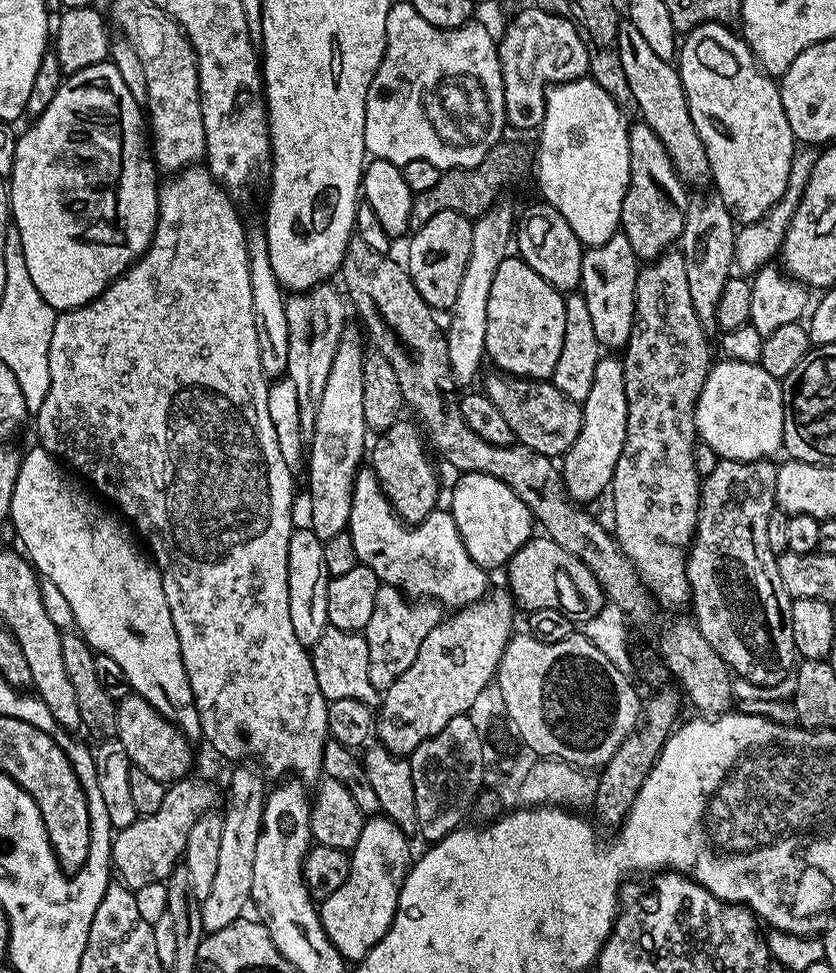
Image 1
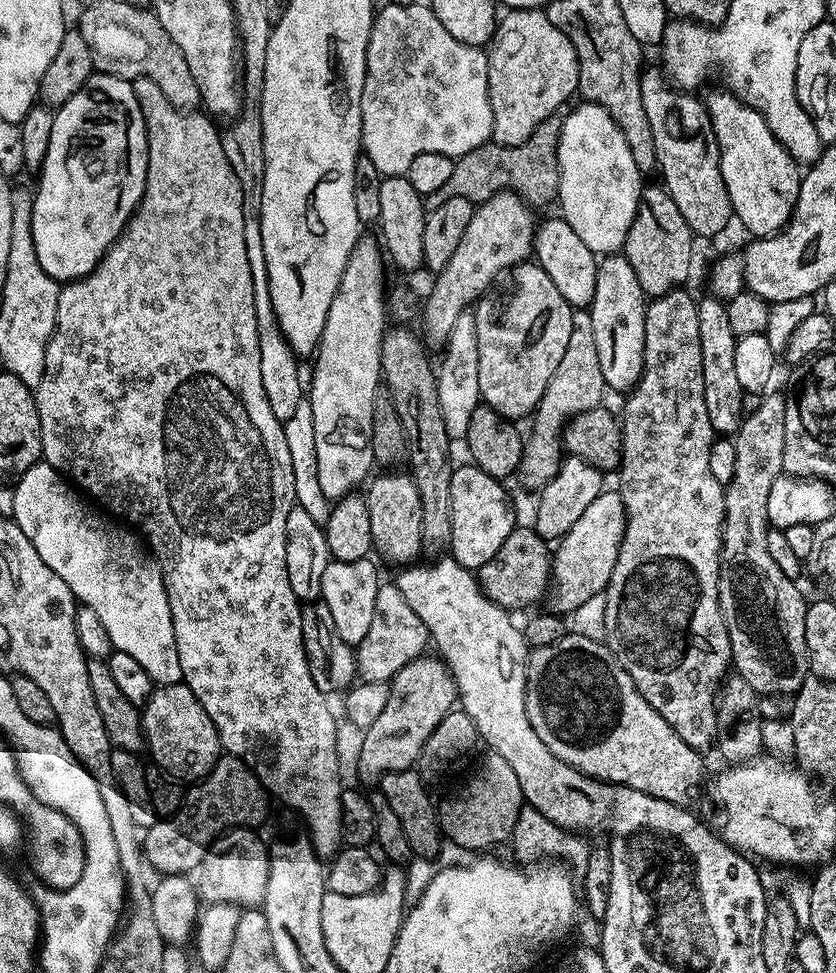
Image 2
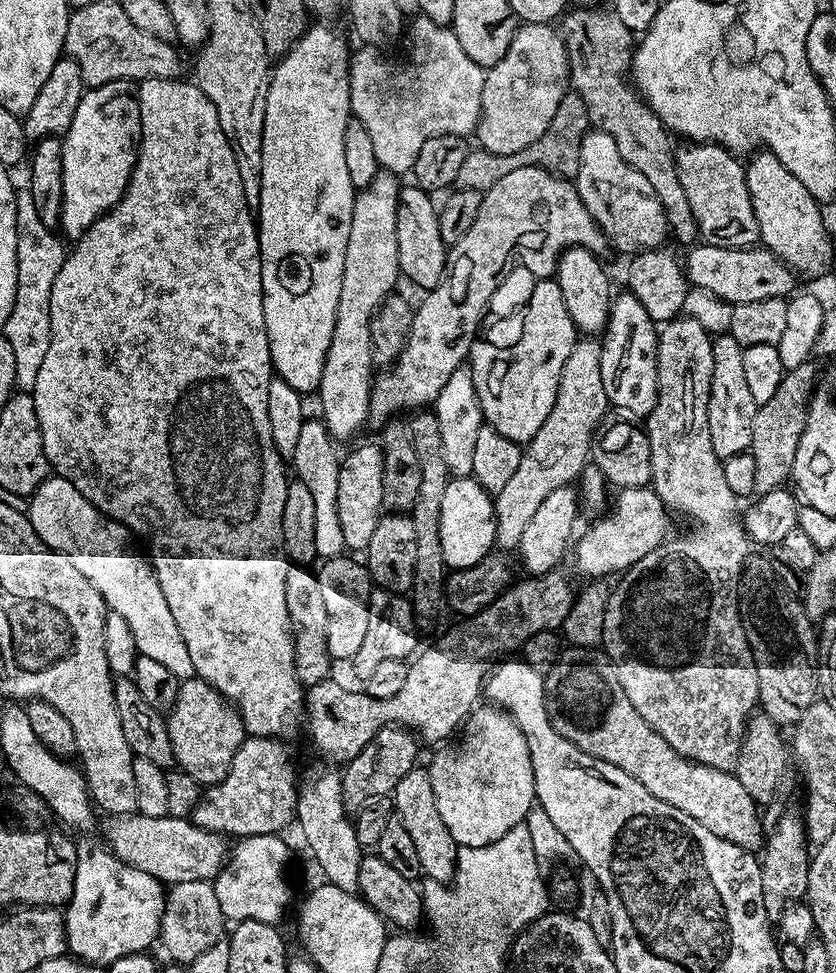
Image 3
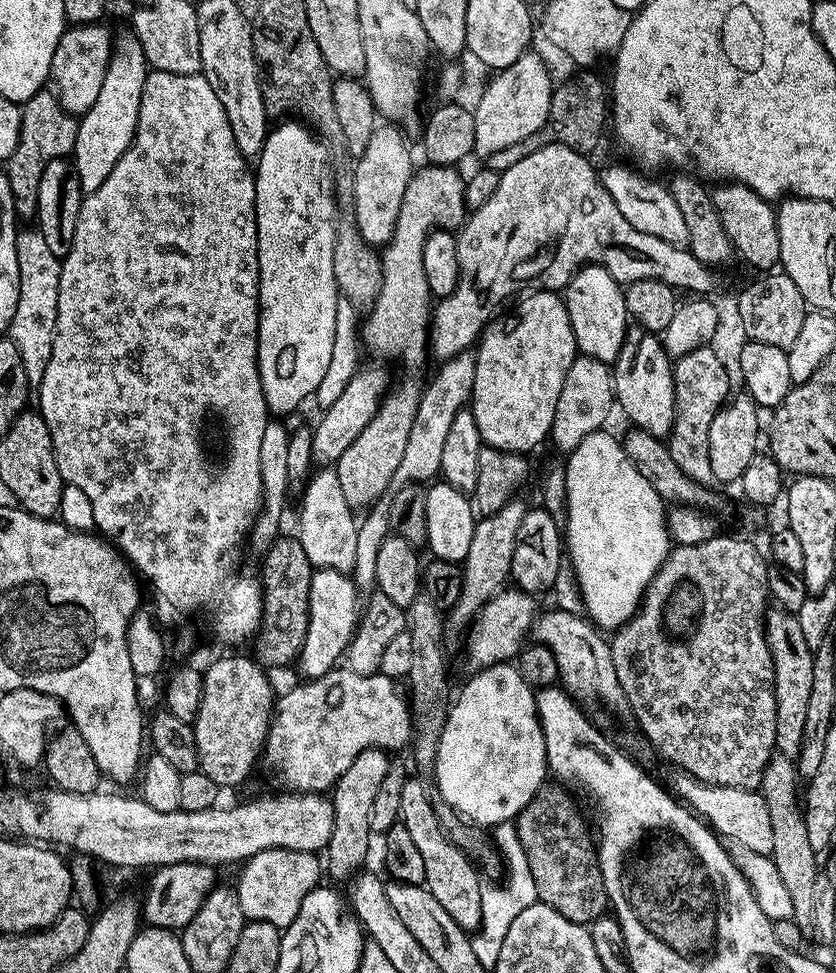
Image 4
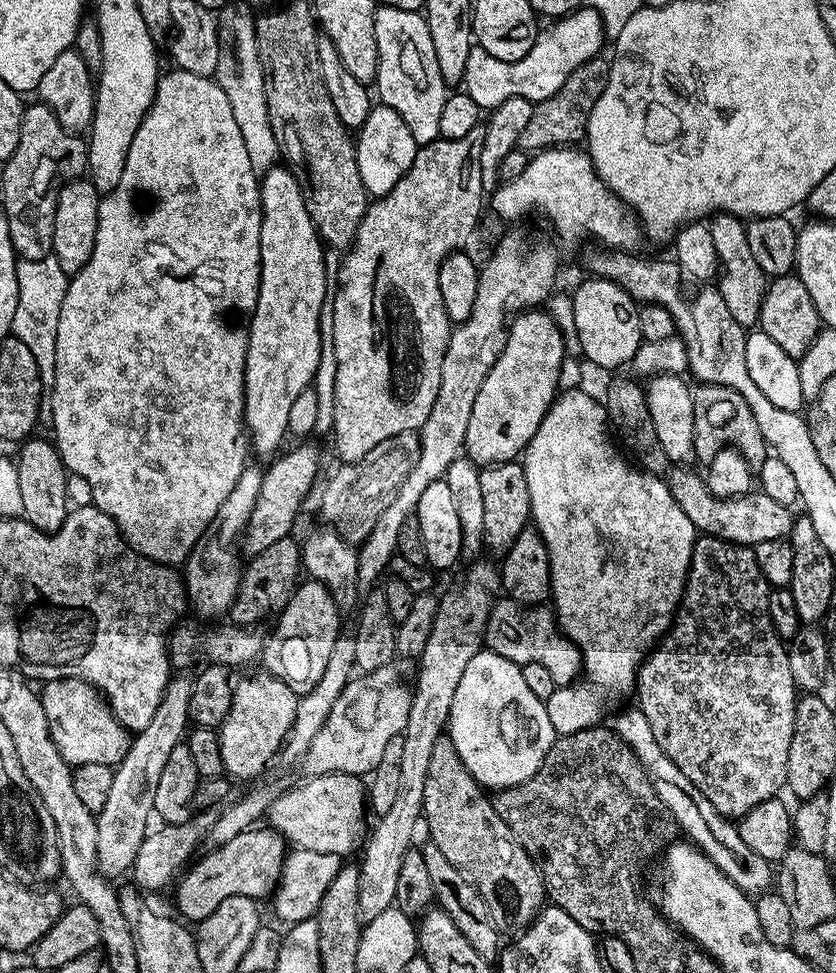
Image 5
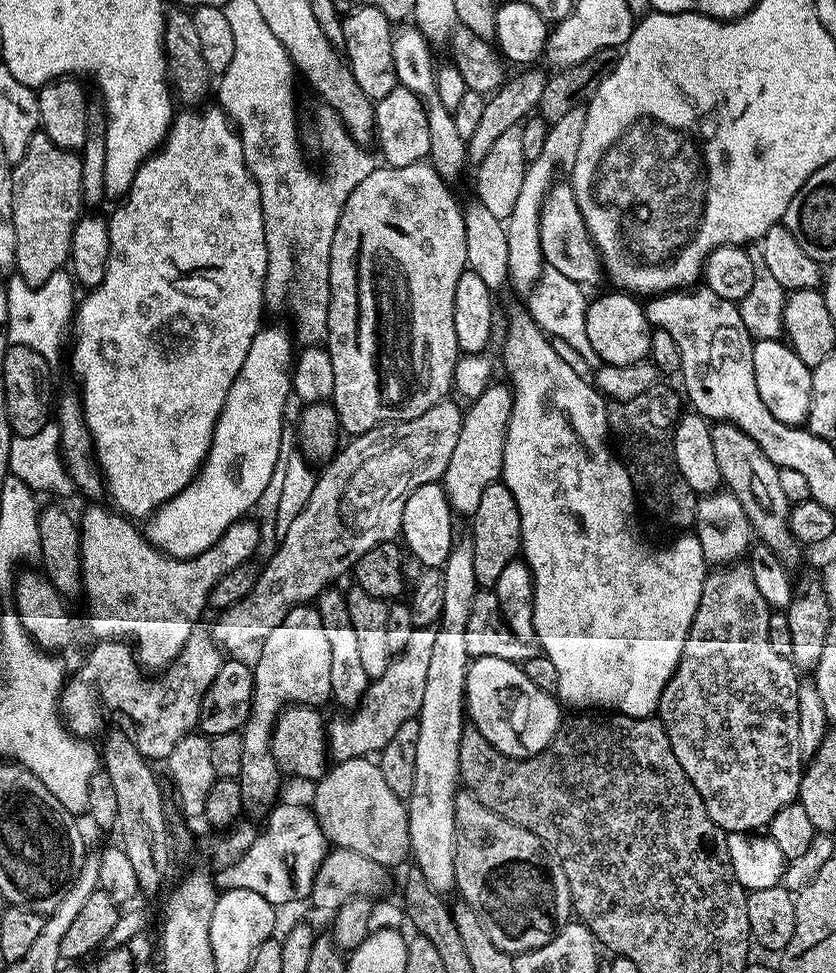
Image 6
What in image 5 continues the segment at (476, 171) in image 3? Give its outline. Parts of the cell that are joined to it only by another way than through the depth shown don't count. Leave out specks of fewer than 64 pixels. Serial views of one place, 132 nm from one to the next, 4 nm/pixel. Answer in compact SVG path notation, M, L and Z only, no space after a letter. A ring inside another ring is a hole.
M595 58L582 62L556 94L533 107L530 123L520 135L519 147L529 154L535 154L543 152L545 148L576 146L587 137L590 110L594 110L594 102L602 98L602 90L606 90L608 81L610 64L607 59L602 59Z

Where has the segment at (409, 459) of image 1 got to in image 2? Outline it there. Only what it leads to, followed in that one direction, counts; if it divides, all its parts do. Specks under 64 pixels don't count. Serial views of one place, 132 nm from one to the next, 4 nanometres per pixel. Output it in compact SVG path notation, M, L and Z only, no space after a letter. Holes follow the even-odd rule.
M384 470L380 472L381 476L373 475L367 481L364 501L370 510L370 534L375 555L388 564L408 566L422 552L422 498L418 498L418 486L414 486L411 475L407 471L398 471L402 470Z

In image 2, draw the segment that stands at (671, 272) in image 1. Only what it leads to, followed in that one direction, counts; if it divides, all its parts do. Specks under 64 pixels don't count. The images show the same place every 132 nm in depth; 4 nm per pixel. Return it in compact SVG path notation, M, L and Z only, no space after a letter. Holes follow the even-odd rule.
M688 290L667 292L661 296L649 299L646 310L646 342L644 343L644 369L636 387L627 393L622 412L622 431L624 433L624 447L622 459L618 469L620 485L618 491L624 499L624 509L628 515L626 530L622 538L622 546L618 550L618 562L614 562L614 574L610 574L606 594L606 630L604 640L608 648L618 658L618 662L630 674L634 686L670 722L670 726L694 749L704 750L704 747L716 736L716 716L718 717L718 693L722 681L729 675L732 664L732 647L730 634L726 630L726 622L722 618L720 599L718 598L718 578L720 577L720 547L724 541L724 490L725 485L720 484L714 474L710 474L710 450L714 433L710 426L710 414L706 414L706 394L702 382L702 346L698 342L698 310L697 301L692 300Z

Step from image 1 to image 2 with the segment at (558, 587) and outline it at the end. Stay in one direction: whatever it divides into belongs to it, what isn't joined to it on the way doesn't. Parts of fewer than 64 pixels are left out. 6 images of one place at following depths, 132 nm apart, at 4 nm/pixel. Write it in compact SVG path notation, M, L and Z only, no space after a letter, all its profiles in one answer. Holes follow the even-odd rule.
M514 526L510 534L506 534L506 542L490 558L490 562L478 569L480 591L490 598L500 608L515 610L515 608L528 608L540 599L547 597L552 582L552 558L549 541L543 540L536 532L535 527L520 528Z

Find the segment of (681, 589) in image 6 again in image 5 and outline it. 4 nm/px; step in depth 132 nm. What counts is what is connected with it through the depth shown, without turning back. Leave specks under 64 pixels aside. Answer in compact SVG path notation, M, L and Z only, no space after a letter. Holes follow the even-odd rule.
M561 391L546 410L546 414L542 418L542 426L538 426L534 438L530 438L530 442L522 453L526 490L530 490L530 510L532 511L530 520L536 531L539 532L542 542L546 546L546 554L550 558L550 578L552 579L550 604L556 613L556 622L559 624L561 632L570 637L574 646L578 646L582 665L582 678L577 679L574 684L566 685L565 688L557 688L554 694L550 694L550 698L546 702L550 714L550 726L554 726L557 736L578 734L578 730L597 727L603 721L600 719L603 718L604 711L611 706L612 702L619 696L626 695L627 692L629 695L635 689L636 674L640 671L644 657L652 651L660 637L668 631L668 627L672 625L672 617L676 615L676 610L680 606L680 599L684 596L684 584L688 581L688 567L692 561L692 551L698 539L696 527L671 496L667 483L659 475L633 466L621 455L610 435L608 412L604 409L603 403L597 397L595 400L590 393L584 391Z

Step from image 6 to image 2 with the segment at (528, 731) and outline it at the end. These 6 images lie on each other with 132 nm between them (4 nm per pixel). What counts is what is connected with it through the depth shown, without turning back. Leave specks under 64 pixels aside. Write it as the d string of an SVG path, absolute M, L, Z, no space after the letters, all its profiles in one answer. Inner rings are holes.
M492 754L489 757L484 768L478 769L476 777L465 786L464 792L458 793L445 808L441 807L438 812L443 835L458 846L469 850L476 850L476 848L492 850L495 844L500 844L503 840L505 843L511 837L514 822L518 822L518 814L525 803L514 770L506 766L501 756Z

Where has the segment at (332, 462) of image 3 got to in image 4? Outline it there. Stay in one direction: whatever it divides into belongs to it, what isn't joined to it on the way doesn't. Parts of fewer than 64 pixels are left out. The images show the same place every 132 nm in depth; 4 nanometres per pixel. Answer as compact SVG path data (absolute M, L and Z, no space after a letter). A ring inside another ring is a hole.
M324 466L316 471L307 477L302 488L304 501L300 504L298 539L302 542L302 550L306 550L306 558L310 558L313 569L333 568L339 572L351 573L354 553L358 551L357 517L352 517L355 516L354 510L346 502L346 494L342 494L335 467Z

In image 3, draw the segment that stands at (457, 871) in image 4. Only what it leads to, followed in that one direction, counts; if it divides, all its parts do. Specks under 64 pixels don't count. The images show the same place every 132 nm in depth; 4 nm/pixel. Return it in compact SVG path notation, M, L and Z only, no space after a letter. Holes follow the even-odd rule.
M417 766L402 774L398 786L390 793L394 805L394 815L406 826L406 834L414 842L416 863L423 875L447 884L456 873L457 844L446 830L446 822L442 822L442 814L438 814L438 802L434 802L434 786L430 786L430 774L427 767Z

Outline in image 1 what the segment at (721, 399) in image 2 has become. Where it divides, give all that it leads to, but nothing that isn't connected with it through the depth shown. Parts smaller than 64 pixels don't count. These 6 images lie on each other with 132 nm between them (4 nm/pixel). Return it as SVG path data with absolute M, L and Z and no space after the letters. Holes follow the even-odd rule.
M693 195L689 199L684 233L678 241L678 251L683 254L686 262L686 282L690 286L690 298L694 298L694 314L698 314L698 322L702 322L706 330L716 328L718 298L722 298L722 289L734 272L734 242L737 231L732 213L719 196Z

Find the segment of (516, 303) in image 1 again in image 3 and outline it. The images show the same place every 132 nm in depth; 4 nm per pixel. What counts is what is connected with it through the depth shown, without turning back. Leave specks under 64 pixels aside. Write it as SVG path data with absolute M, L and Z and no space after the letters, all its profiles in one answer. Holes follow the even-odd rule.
M540 278L533 284L536 285L533 286L524 308L494 321L492 325L489 323L483 329L482 335L472 343L467 359L472 369L474 390L478 394L484 423L498 430L498 434L506 434L506 438L521 446L532 440L538 430L542 430L546 414L554 410L554 398L558 394L562 366L566 366L566 358L570 358L570 350L578 339L576 327L566 310L566 302L562 298L562 290L556 279Z

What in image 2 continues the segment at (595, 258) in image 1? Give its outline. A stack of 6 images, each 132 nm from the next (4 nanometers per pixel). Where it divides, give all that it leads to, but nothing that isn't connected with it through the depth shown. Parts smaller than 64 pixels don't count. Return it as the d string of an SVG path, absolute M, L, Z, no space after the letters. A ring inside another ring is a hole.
M608 254L596 265L592 321L594 343L598 346L598 363L602 365L602 378L609 389L627 394L636 387L644 369L644 343L646 342L646 310L648 305L638 277L630 262L622 254Z

